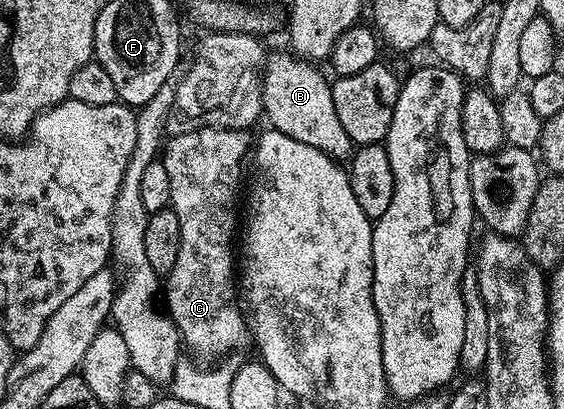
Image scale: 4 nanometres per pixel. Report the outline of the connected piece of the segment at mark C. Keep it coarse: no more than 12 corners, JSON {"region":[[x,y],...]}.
{"region":[[199,128],[161,152],[181,222],[165,276],[180,341],[248,347],[235,203],[250,131]]}

